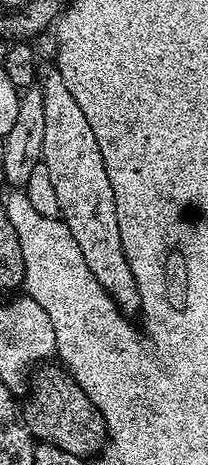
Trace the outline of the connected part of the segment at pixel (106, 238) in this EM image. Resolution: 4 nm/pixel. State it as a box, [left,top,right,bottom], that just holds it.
[37,66,140,313]

